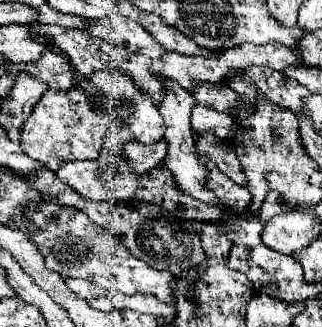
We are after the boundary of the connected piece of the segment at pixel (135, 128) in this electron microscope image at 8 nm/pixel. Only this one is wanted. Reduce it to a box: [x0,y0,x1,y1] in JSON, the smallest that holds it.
[21,70,165,172]

